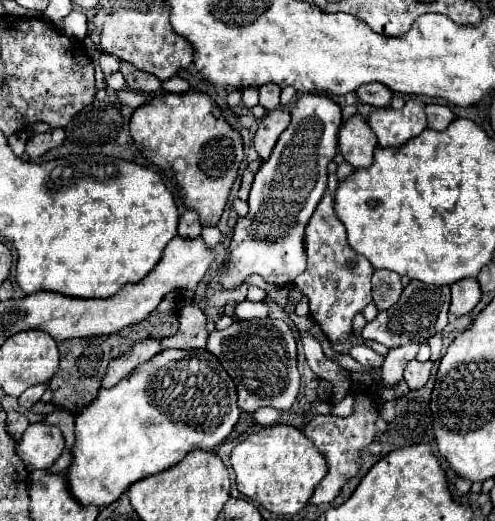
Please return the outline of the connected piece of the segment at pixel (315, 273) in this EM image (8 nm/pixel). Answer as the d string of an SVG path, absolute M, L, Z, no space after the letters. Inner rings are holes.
M325 193L319 201L311 221L305 229L305 245L307 245L307 269L295 279L295 287L309 297L311 319L317 321L321 331L327 335L331 343L343 343L351 335L351 321L357 313L363 311L367 303L371 303L371 275L373 265L359 253L355 253L345 237L345 227L335 215L333 195ZM355 261L355 271L347 269L347 263Z

